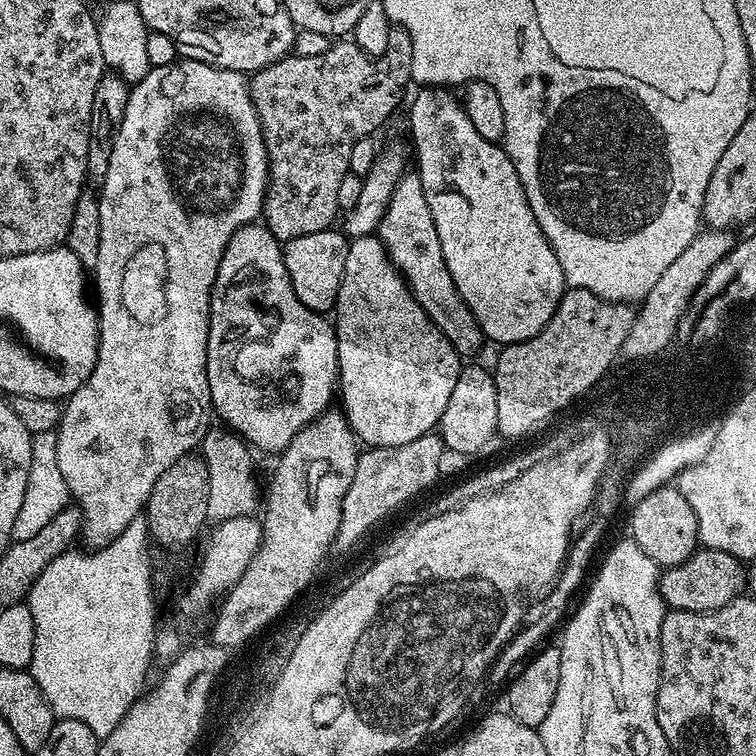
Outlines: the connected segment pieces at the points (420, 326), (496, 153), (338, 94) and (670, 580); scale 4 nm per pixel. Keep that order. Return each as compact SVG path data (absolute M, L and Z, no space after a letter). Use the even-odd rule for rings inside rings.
M379 235L358 236L348 241L346 270L334 309L334 327L338 346L339 395L344 395L342 411L348 417L352 433L368 448L397 448L429 435L439 425L454 384L462 367L462 358L446 342L444 335L430 322L426 310L418 306L407 282L388 257Z
M424 86L412 100L412 109L408 112L408 128L412 131L412 144L416 147L416 164L418 175L422 182L422 190L426 194L426 206L430 206L430 214L434 218L434 230L438 230L438 242L442 242L442 258L446 258L446 270L450 270L450 278L454 278L454 286L458 286L458 294L470 306L478 326L489 341L497 345L517 344L523 340L534 338L550 322L554 310L558 310L558 302L566 291L562 266L558 266L558 258L546 242L538 222L534 218L534 210L530 210L530 202L526 202L526 190L522 190L522 182L518 178L518 170L514 170L514 162L505 154L503 147L495 140L482 138L478 130L474 130L470 118L466 118L463 103L451 96L449 89L444 86Z
M399 26L390 30L390 42L380 56L367 56L355 42L340 38L329 43L322 54L298 56L289 54L251 73L248 89L262 126L264 145L268 155L268 189L264 195L262 223L274 238L287 242L302 238L302 234L318 234L333 227L340 207L338 186L349 172L350 152L359 139L366 139L387 122L396 112L404 91L412 84L410 62L414 50L410 47L410 34Z
M701 547L693 552L692 557L678 566L661 571L660 596L665 605L674 612L713 612L738 597L745 595L748 587L748 573L745 561L739 560L734 554L726 554L726 550L714 550Z

